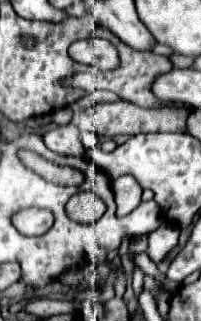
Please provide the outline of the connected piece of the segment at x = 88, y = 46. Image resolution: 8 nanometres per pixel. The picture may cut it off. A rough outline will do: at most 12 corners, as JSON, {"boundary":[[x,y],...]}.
{"boundary":[[86,38],[70,46],[70,56],[98,70],[120,64],[114,44]]}

